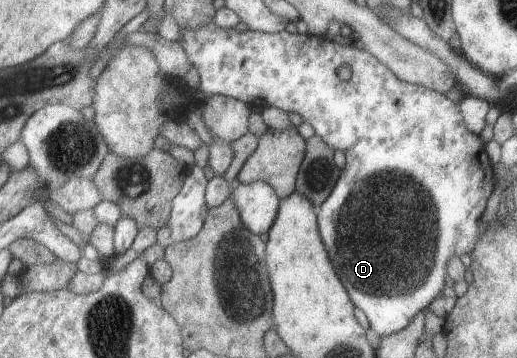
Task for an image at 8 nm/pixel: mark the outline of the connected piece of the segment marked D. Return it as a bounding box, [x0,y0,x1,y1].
[181,22,497,337]

